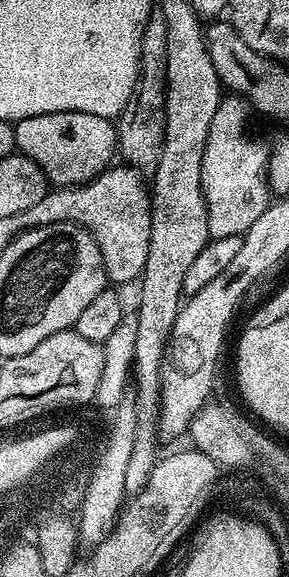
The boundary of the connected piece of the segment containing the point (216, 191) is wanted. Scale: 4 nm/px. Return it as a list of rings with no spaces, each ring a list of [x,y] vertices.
[[[223,96],[208,131],[200,183],[208,211],[208,231],[213,239],[224,239],[228,235],[242,237],[272,203],[272,190],[268,184],[270,149],[264,142],[250,137],[250,129],[246,126],[250,113],[251,106],[243,98]]]

